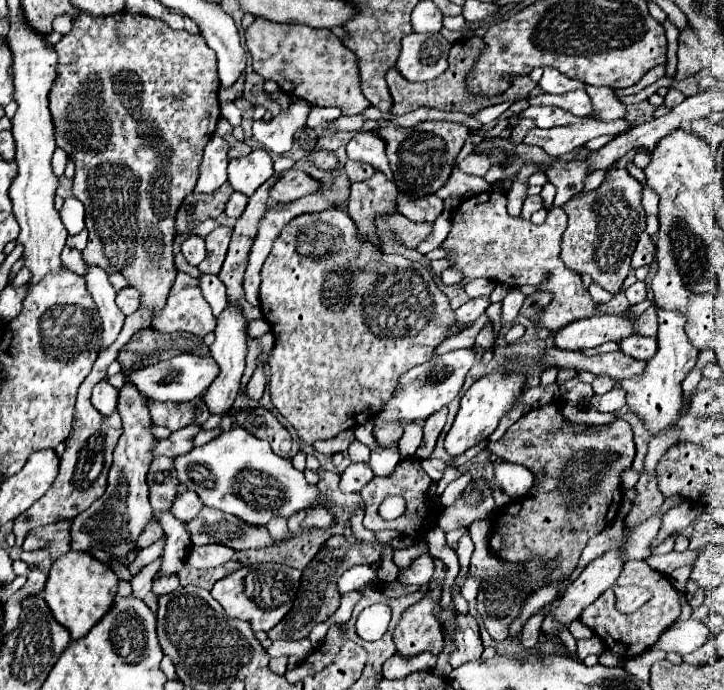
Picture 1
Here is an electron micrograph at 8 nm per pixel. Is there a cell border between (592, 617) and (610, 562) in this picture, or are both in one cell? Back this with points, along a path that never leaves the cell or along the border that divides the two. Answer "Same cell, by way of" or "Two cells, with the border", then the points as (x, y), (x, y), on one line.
Two cells, with the border (580, 620), (580, 616), (583, 614), (583, 611), (589, 605), (591, 605), (591, 603), (594, 603), (608, 588), (614, 588)

